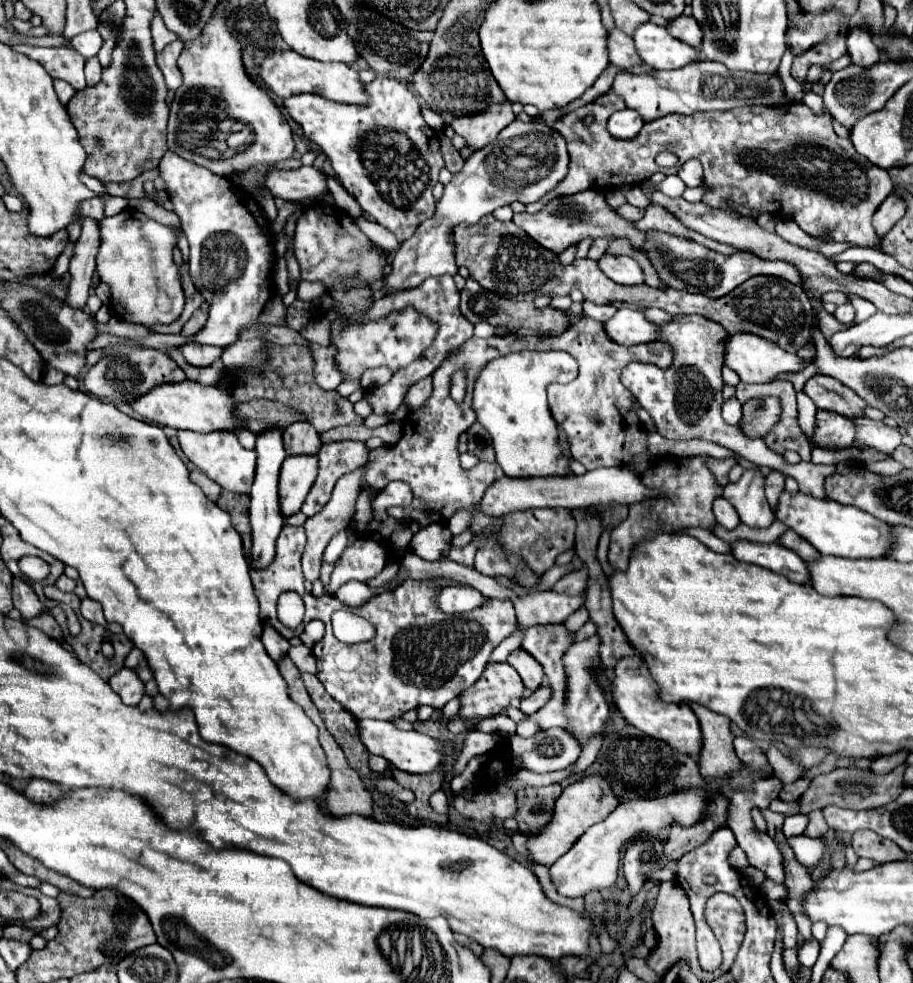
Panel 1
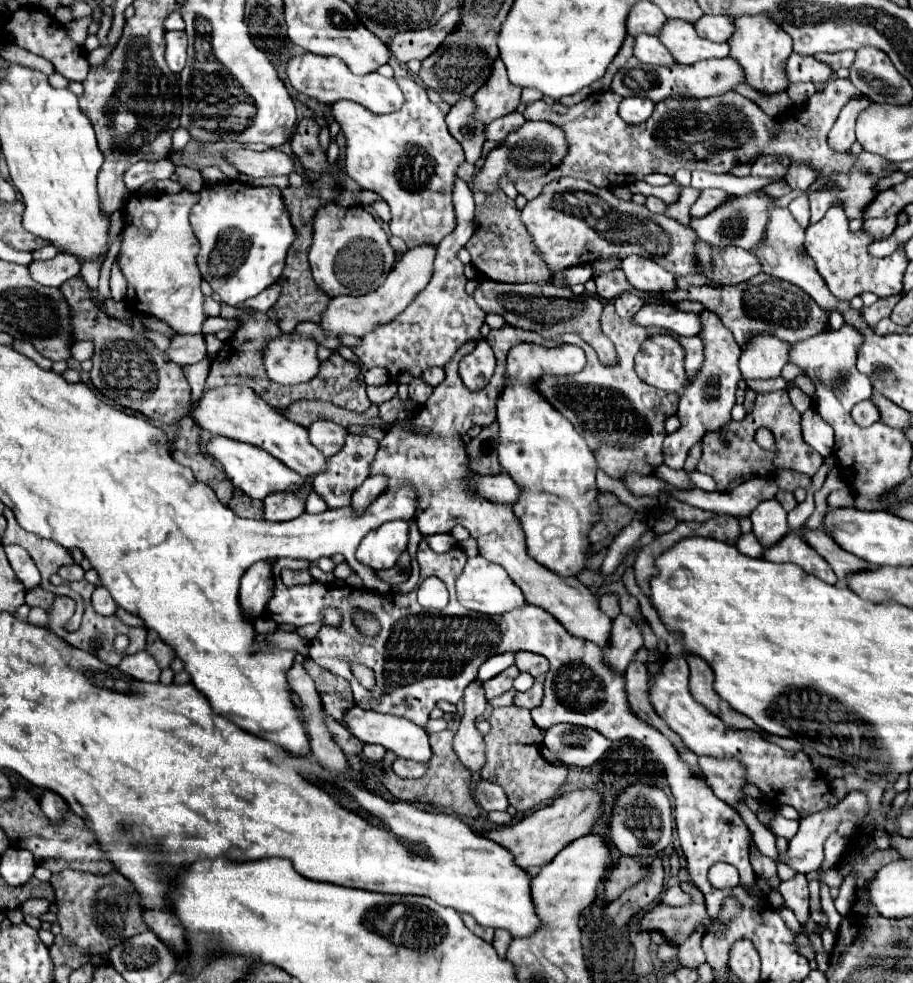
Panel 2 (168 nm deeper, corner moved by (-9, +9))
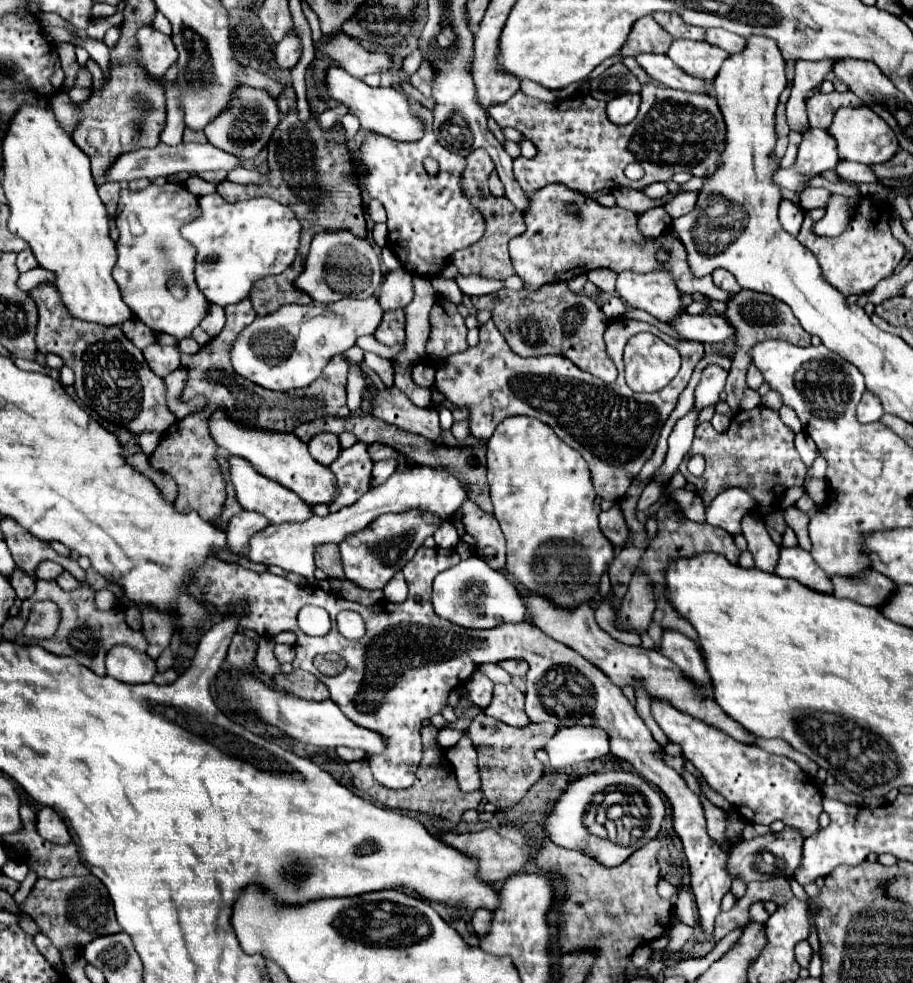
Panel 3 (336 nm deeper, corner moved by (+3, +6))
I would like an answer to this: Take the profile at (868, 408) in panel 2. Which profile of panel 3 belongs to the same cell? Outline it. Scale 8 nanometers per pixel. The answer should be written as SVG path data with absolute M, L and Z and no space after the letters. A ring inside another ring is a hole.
M865 391L861 403L857 405L857 421L859 423L873 423L879 421L883 417L883 407L881 403L877 403L877 397L873 397L873 393Z

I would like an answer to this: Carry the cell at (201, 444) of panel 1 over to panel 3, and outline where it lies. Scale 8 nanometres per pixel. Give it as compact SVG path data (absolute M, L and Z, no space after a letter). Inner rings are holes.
M231 457L229 461L229 481L233 483L235 491L237 491L237 501L243 505L243 509L249 511L257 511L261 515L265 515L271 523L285 523L285 521L305 521L311 517L311 507L301 501L293 491L289 491L287 487L279 485L273 479L267 479L265 475L261 475L259 471L255 471L251 467L249 461L241 459L241 457Z

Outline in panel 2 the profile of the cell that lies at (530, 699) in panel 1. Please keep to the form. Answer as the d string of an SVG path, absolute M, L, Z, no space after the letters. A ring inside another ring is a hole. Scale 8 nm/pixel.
M535 682L527 692L517 692L513 698L513 704L519 708L527 708L533 710L535 706L541 704L541 696L543 696L543 684Z

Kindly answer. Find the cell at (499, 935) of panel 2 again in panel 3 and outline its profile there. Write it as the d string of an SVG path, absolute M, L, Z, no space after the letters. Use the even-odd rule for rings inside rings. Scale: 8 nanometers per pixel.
M481 909L481 911L477 911L477 915L473 915L471 923L473 923L477 935L483 937L483 935L489 933L489 929L491 929L491 913L485 911L485 909Z

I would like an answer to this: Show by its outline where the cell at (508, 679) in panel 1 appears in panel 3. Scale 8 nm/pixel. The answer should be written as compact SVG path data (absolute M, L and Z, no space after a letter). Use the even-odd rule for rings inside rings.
M475 671L471 675L471 679L465 683L465 687L469 689L469 701L473 705L487 707L491 703L491 697L493 697L493 681L489 677L485 677L481 671Z

